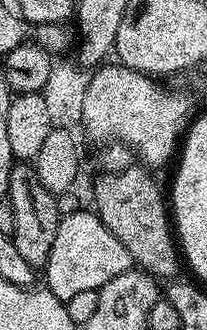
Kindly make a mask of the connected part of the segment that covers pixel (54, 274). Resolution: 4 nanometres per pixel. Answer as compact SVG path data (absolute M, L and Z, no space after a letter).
M72 211L61 218L58 225L58 233L54 233L54 246L50 248L50 257L48 264L42 268L42 279L45 279L47 290L54 293L54 297L67 300L75 296L75 294L83 290L94 290L99 292L101 287L111 281L114 277L122 274L124 271L133 270L134 264L130 253L126 253L126 249L122 245L122 241L118 241L118 237L114 237L114 233L110 233L110 229L100 219L100 216L91 211Z

